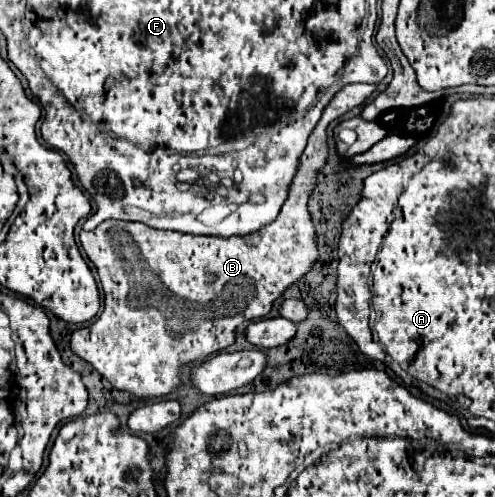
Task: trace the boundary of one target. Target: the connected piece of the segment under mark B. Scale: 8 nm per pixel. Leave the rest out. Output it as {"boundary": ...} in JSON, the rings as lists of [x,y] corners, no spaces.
{"boundary":[[[348,85],[332,97],[330,105],[324,107],[316,129],[308,137],[304,153],[300,155],[300,167],[296,169],[296,177],[292,179],[282,211],[276,221],[252,235],[220,239],[148,229],[148,225],[136,225],[136,221],[102,221],[94,231],[82,231],[80,243],[90,261],[96,265],[104,289],[104,311],[92,325],[72,333],[72,351],[88,361],[116,389],[128,391],[140,399],[156,399],[180,383],[178,369],[182,363],[200,361],[210,353],[232,345],[238,325],[268,315],[272,301],[280,297],[288,285],[308,273],[310,265],[318,259],[314,225],[306,203],[316,185],[316,171],[324,165],[328,155],[326,127],[330,121],[364,103],[374,89],[376,85]]]}

